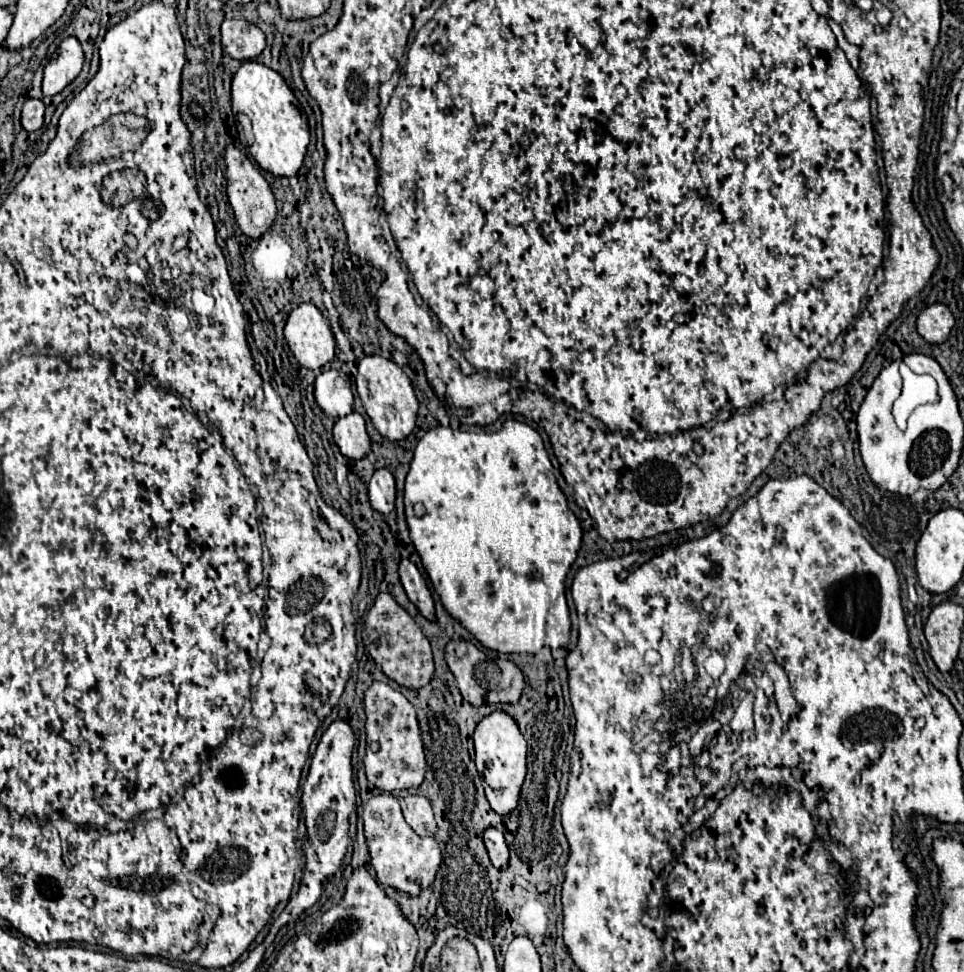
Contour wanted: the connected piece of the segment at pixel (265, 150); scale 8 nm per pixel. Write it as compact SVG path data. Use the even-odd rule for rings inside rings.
M244 61L232 79L232 109L234 113L246 113L254 129L254 143L248 147L248 153L272 175L296 175L310 143L310 133L308 129L302 129L302 115L294 105L294 99L284 77L258 61Z

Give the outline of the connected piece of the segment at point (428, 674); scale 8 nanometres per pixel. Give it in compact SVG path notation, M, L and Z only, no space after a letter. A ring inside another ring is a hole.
M380 593L368 611L366 617L366 633L368 633L368 653L382 667L384 675L408 689L420 689L430 683L434 677L434 661L428 639L422 635L422 629L416 621L402 609L390 593Z

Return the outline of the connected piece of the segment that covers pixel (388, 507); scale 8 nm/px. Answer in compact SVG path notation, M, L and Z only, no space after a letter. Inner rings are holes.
M378 469L370 483L368 483L368 497L370 505L382 513L388 515L394 511L394 499L396 499L396 487L394 487L394 477L388 469Z

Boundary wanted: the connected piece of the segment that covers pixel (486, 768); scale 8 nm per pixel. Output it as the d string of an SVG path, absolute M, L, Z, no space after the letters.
M494 711L484 717L474 731L476 767L484 781L486 799L498 815L508 815L518 807L520 789L526 777L526 741L514 723L514 719L502 711Z

